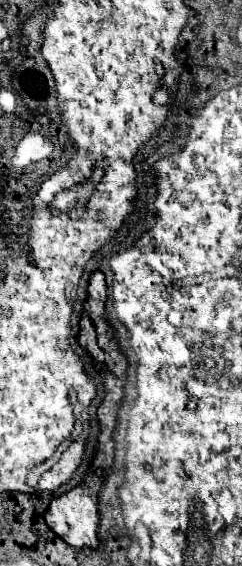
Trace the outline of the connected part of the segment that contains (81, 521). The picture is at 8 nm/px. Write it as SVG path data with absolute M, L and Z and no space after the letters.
M84 481L80 485L76 485L74 489L70 489L68 493L54 497L44 513L44 519L48 523L48 527L60 535L68 545L72 547L96 547L98 545L98 537L96 537L96 529L98 529L98 507L96 507L96 499L98 499L98 491L100 485L84 485Z

